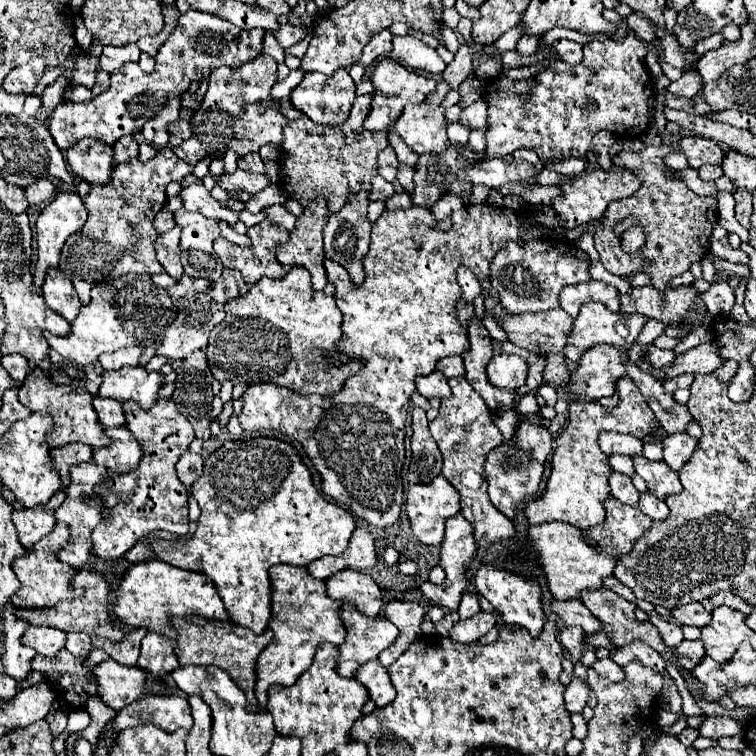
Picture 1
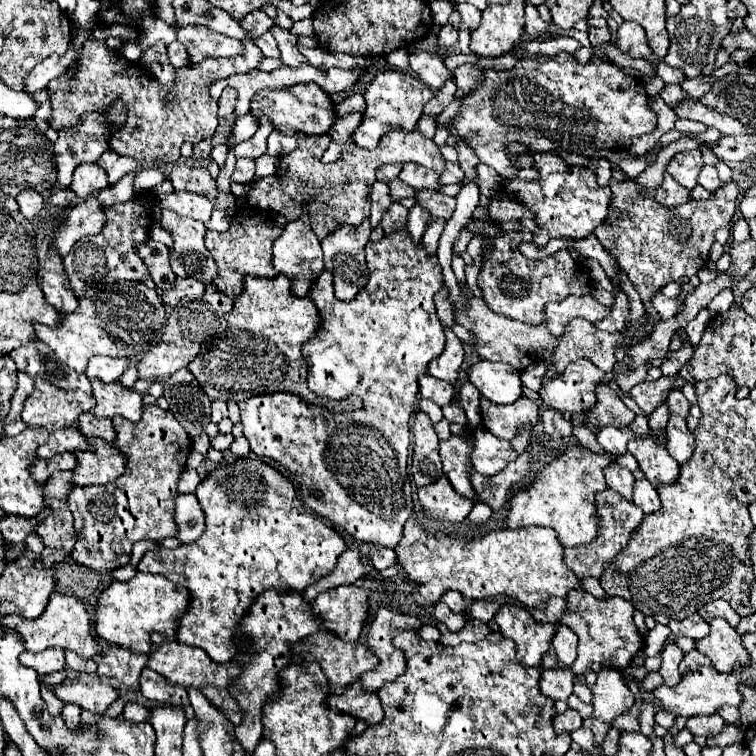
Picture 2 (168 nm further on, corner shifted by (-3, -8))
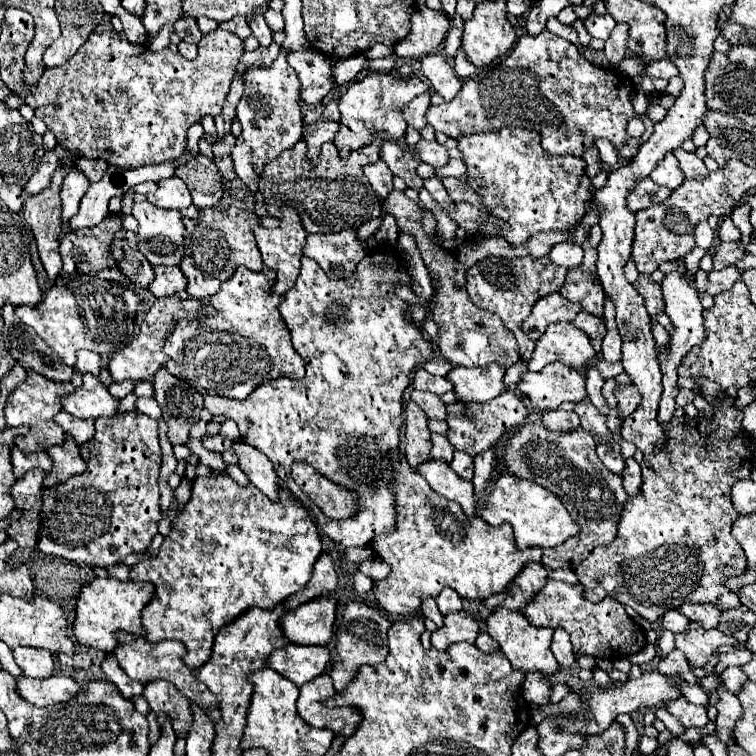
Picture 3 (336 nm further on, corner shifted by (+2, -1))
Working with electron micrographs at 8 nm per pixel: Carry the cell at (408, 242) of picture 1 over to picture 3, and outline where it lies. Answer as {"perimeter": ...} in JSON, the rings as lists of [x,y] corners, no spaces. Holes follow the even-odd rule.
{"perimeter":[[[381,246],[381,248],[375,248],[375,250],[369,250],[369,254],[359,262],[357,270],[353,276],[349,278],[343,278],[343,280],[331,280],[327,278],[327,274],[323,272],[323,268],[313,260],[313,258],[307,258],[303,256],[301,258],[301,272],[299,272],[299,278],[295,282],[295,286],[283,294],[283,302],[279,304],[279,314],[285,322],[285,326],[289,328],[289,334],[291,334],[291,342],[293,342],[293,348],[297,350],[297,354],[301,354],[301,358],[305,360],[305,376],[301,380],[291,380],[291,378],[275,378],[275,380],[269,380],[265,384],[261,384],[259,388],[255,388],[245,400],[233,400],[233,398],[221,398],[221,396],[209,396],[205,394],[203,400],[205,400],[205,408],[213,414],[213,416],[225,416],[225,418],[231,418],[237,422],[239,426],[239,432],[241,432],[241,440],[253,448],[257,448],[259,452],[263,452],[275,466],[275,472],[277,476],[281,478],[281,482],[285,484],[285,488],[297,498],[297,500],[304,499],[304,494],[293,482],[291,478],[291,464],[295,460],[303,460],[307,464],[311,464],[317,472],[321,472],[325,478],[329,480],[335,480],[337,484],[341,486],[353,486],[357,488],[357,494],[359,494],[359,512],[357,516],[353,516],[351,520],[329,520],[315,504],[305,504],[305,508],[315,516],[319,528],[331,538],[335,540],[337,544],[345,546],[345,548],[351,548],[351,546],[365,546],[369,544],[369,540],[373,540],[373,536],[379,536],[379,534],[387,534],[391,532],[393,528],[393,522],[395,522],[395,506],[393,506],[393,494],[391,494],[391,484],[389,484],[389,478],[391,478],[391,464],[389,464],[389,458],[387,458],[387,452],[389,448],[399,448],[399,430],[401,430],[401,396],[403,396],[403,390],[409,386],[411,382],[411,374],[415,372],[413,368],[425,364],[429,358],[431,358],[431,342],[423,338],[421,330],[417,326],[413,326],[409,320],[405,320],[405,310],[407,310],[407,304],[401,302],[401,298],[395,294],[395,286],[397,282],[403,282],[403,284],[409,284],[409,274],[407,274],[407,268],[405,264],[397,258],[397,250],[391,248],[391,246]]]}

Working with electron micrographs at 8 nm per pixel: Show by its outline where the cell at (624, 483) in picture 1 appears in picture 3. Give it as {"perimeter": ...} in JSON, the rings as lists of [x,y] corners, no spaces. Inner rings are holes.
{"perimeter":[[[597,444],[597,456],[599,460],[613,472],[613,474],[621,474],[625,468],[625,460],[621,458],[619,452],[611,450],[607,444]]]}

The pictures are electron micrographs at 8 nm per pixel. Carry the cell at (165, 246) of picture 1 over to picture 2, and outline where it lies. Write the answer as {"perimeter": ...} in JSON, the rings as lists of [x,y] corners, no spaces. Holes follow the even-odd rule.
{"perimeter":[[[148,239],[138,245],[138,255],[142,255],[142,261],[148,263],[150,277],[158,289],[162,289],[162,291],[174,289],[176,275],[170,267],[170,251],[166,245]]]}

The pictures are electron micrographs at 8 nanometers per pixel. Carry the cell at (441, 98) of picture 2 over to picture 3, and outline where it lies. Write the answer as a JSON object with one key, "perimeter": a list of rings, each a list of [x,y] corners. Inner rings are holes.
{"perimeter":[[[429,88],[427,94],[417,96],[415,100],[411,100],[411,102],[403,108],[403,120],[407,122],[407,126],[415,128],[417,132],[421,132],[421,130],[427,126],[427,122],[425,122],[425,112],[427,112],[427,108],[429,108],[429,98],[431,98],[431,94],[433,94],[433,88]]]}

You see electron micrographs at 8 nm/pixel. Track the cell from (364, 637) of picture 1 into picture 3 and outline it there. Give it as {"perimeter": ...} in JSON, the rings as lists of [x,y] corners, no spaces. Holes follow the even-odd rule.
{"perimeter":[[[289,644],[281,650],[273,650],[267,658],[267,668],[279,672],[297,686],[317,678],[329,662],[331,652],[325,646],[297,646]]]}

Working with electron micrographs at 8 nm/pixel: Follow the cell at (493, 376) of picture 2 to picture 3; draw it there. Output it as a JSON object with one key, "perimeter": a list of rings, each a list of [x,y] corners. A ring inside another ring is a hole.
{"perimeter":[[[487,364],[485,368],[453,368],[447,380],[453,384],[453,392],[461,402],[489,402],[505,390],[505,368],[499,364]]]}

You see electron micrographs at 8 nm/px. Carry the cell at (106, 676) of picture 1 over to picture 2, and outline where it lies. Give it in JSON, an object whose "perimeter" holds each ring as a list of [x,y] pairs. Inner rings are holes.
{"perimeter":[[[98,679],[92,681],[70,681],[54,689],[56,697],[64,703],[78,703],[82,709],[104,713],[114,701],[118,701],[118,691],[112,685],[106,685]]]}

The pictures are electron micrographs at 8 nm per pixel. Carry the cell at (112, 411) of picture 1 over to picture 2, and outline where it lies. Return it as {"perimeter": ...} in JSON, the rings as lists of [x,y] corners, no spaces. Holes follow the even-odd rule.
{"perimeter":[[[84,411],[78,417],[78,429],[88,439],[90,437],[102,437],[104,441],[110,441],[110,443],[116,439],[116,431],[112,427],[112,421],[110,419],[100,419],[100,417],[92,415],[90,411]]]}

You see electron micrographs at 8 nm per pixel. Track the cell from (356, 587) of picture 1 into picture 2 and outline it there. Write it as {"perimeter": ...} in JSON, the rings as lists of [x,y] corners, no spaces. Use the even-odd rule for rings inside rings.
{"perimeter":[[[340,585],[320,593],[314,603],[314,613],[346,641],[358,641],[368,619],[368,593],[358,585]]]}

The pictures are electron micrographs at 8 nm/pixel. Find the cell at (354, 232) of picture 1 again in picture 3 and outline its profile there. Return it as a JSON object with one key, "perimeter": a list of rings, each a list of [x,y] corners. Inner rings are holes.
{"perimeter":[[[341,230],[333,236],[307,236],[303,254],[317,260],[329,278],[349,278],[361,258],[367,254],[367,246],[357,240],[357,230]]]}

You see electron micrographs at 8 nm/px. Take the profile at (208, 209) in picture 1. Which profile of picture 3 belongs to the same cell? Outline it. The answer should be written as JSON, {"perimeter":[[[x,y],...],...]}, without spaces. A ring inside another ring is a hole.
{"perimeter":[[[169,178],[157,182],[157,190],[147,194],[147,202],[151,202],[157,208],[179,210],[191,206],[191,194],[181,178]]]}

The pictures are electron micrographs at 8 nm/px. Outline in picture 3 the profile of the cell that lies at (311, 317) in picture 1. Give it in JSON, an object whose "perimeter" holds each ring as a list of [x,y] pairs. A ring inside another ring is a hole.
{"perimeter":[[[239,266],[235,274],[223,282],[221,290],[207,300],[215,310],[213,314],[197,314],[195,320],[179,320],[167,334],[163,352],[169,360],[163,368],[201,394],[229,396],[233,400],[247,398],[265,380],[281,376],[301,378],[303,358],[291,346],[289,330],[281,316],[277,316],[281,298],[269,292],[273,280],[275,272],[265,268],[261,272],[251,272]]]}

